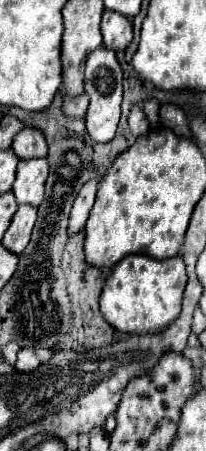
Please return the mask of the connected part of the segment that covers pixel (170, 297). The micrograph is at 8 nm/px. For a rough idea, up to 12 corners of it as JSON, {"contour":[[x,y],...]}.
{"contour":[[126,255],[100,309],[118,331],[178,317],[186,265]]}

